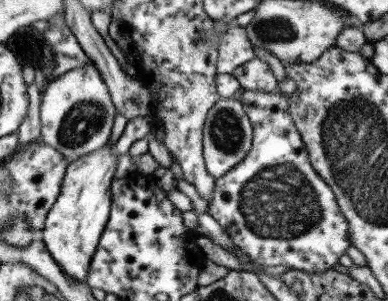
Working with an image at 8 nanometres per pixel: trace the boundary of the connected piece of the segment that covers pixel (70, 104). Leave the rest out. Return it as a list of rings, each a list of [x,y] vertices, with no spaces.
[[[89,59],[84,66],[54,79],[46,87],[41,98],[39,117],[40,141],[54,148],[68,162],[101,149],[110,138],[117,110],[106,83]]]

